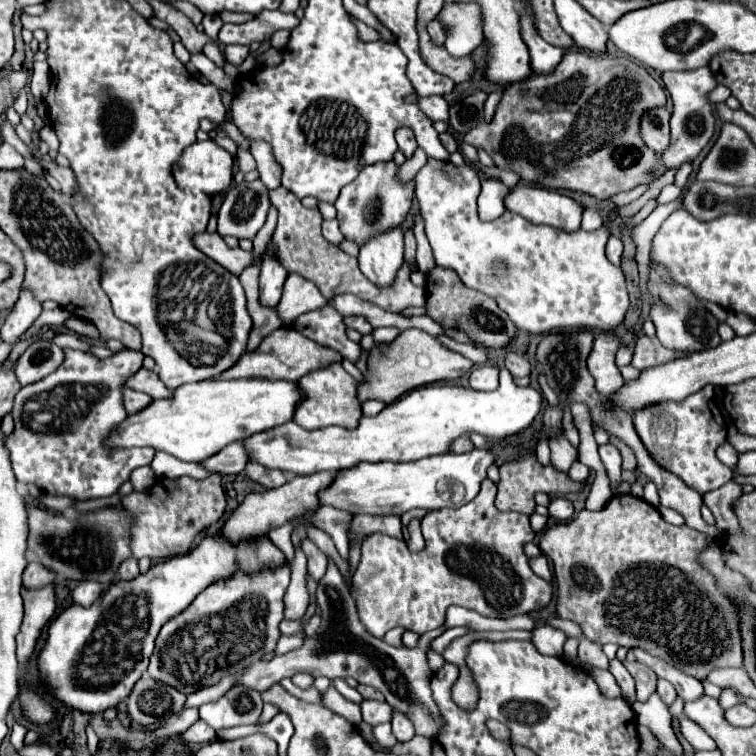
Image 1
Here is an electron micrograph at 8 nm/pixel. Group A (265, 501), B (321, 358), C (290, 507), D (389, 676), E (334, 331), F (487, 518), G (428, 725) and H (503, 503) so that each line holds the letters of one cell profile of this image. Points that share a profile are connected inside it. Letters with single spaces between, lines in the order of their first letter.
A C
B
D G
E
F
H

